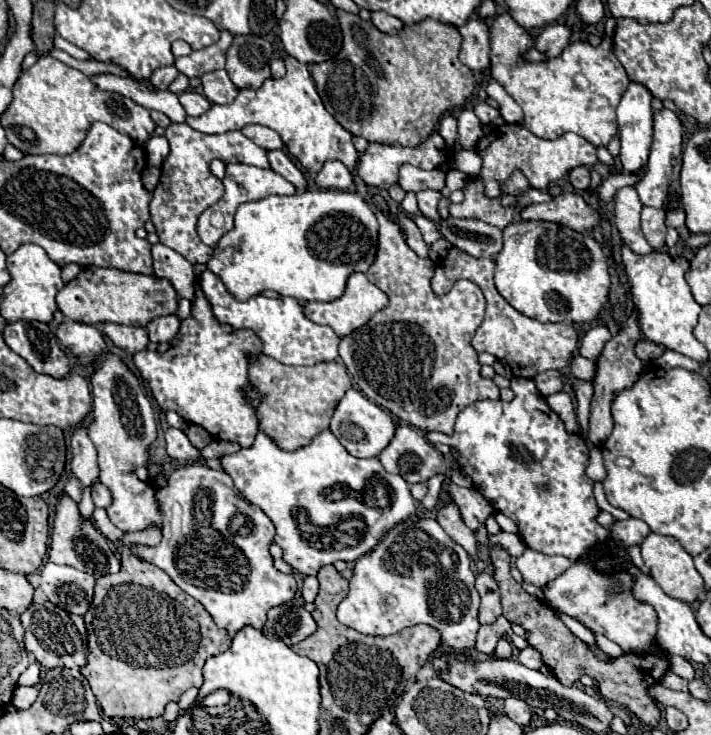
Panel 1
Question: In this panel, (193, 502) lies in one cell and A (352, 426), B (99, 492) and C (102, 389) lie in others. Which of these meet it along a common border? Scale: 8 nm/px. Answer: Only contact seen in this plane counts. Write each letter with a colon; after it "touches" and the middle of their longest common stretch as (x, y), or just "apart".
A: apart
B: apart
C: touches (158, 507)

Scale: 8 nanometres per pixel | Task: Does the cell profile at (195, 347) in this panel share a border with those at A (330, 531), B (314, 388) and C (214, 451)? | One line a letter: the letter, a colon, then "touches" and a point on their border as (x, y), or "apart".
A: touches (252, 443)
B: touches (255, 389)
C: touches (230, 441)

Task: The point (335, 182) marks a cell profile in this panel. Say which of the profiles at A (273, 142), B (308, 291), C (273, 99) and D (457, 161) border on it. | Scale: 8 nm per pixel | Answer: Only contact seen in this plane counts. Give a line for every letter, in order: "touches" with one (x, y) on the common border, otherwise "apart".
A: apart
B: touches (336, 189)
C: touches (333, 159)
D: apart

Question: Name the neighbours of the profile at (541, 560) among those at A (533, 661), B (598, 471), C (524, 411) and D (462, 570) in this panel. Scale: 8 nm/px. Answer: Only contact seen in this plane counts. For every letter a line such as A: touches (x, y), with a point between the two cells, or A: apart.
A: apart
B: apart
C: touches (550, 554)
D: apart

